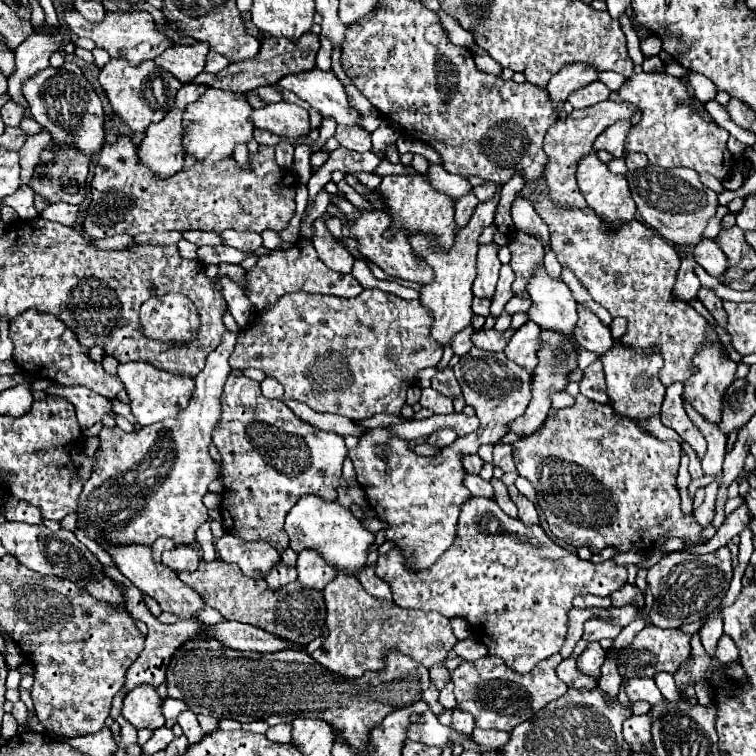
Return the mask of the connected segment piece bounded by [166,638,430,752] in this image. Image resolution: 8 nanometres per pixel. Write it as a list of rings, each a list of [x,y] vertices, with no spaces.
[[[194,638],[174,654],[168,672],[168,696],[182,700],[194,714],[206,714],[216,720],[230,718],[238,722],[262,720],[270,726],[292,722],[294,718],[320,718],[330,722],[356,750],[368,752],[368,736],[394,710],[412,706],[430,686],[428,668],[414,662],[400,650],[388,650],[384,670],[366,672],[362,678],[348,680],[318,666],[304,650],[282,652],[240,652],[226,650],[220,642],[202,642]]]

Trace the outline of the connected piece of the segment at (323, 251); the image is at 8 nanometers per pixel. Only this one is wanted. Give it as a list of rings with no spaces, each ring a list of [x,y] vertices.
[[[320,218],[314,222],[314,240],[312,240],[318,258],[336,272],[348,274],[352,270],[354,258],[348,254],[348,250],[344,248],[344,242],[334,238],[328,228],[326,228],[326,218]]]

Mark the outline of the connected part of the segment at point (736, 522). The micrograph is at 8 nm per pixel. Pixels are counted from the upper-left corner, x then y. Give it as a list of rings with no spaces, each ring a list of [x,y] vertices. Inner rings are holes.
[[[742,504],[738,510],[734,510],[726,518],[726,522],[718,528],[716,536],[712,540],[708,540],[706,546],[698,546],[698,550],[686,550],[686,552],[688,554],[708,554],[708,552],[714,552],[714,550],[726,546],[734,536],[738,536],[746,528],[748,522],[750,522],[750,512],[748,512],[746,504]]]

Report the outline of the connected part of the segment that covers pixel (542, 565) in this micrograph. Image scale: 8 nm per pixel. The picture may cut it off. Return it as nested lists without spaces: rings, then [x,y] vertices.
[[[470,498],[462,504],[454,544],[430,568],[406,568],[402,550],[392,548],[378,558],[376,574],[388,582],[392,600],[402,608],[438,612],[442,616],[464,616],[472,626],[472,634],[488,648],[488,654],[504,658],[512,670],[522,674],[532,670],[540,660],[560,652],[574,596],[610,596],[626,584],[626,566],[616,566],[612,560],[602,564],[580,560],[576,554],[554,544],[540,526],[524,526],[518,518],[504,514],[490,498]]]

